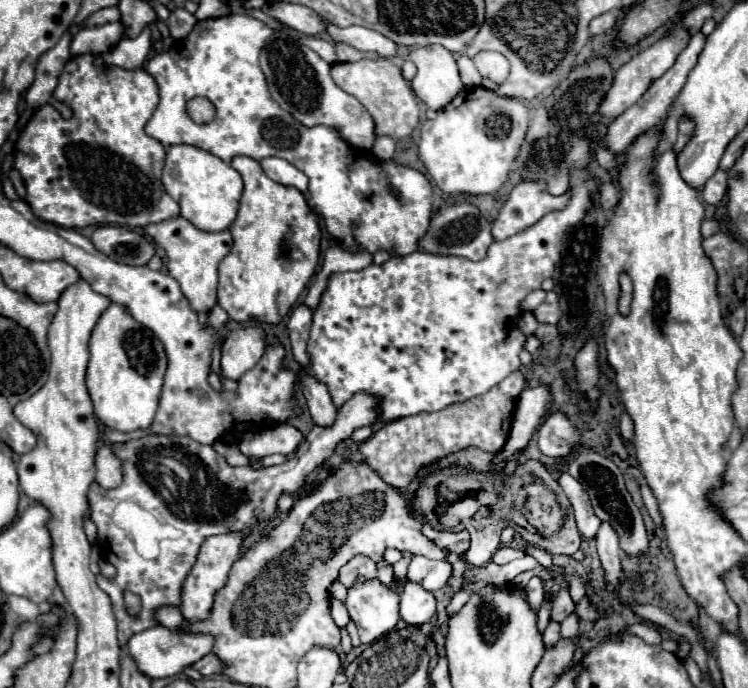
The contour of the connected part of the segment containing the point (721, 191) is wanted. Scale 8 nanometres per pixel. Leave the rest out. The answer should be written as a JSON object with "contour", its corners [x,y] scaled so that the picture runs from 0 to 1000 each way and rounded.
{"contour":[[[960,247],[960,250],[944,265],[944,270],[941,270],[941,276],[939,276],[941,294],[957,299],[957,297],[968,288],[968,282],[971,282],[971,259],[973,259],[973,250],[971,250],[971,247]]]}

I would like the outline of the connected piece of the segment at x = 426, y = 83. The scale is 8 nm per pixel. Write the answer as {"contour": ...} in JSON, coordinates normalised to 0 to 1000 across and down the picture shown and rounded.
{"contour":[[[594,67],[553,70],[548,73],[545,87],[559,96],[551,131],[575,160],[588,160],[607,142],[607,137],[612,137],[612,131],[620,128],[610,87]]]}

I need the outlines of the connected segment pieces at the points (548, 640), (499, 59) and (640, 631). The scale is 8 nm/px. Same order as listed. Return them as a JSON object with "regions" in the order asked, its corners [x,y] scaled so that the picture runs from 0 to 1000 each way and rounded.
{"regions":[[[[735,904],[733,913],[727,916],[727,936],[730,936],[730,942],[741,939],[746,930],[749,930],[749,907],[746,904]]],[[[652,73],[639,76],[634,81],[634,93],[647,113],[655,113],[666,122],[671,122],[682,105],[682,93],[679,93],[676,81],[668,76],[652,76]]],[[[848,907],[848,910],[842,910],[837,919],[853,922],[856,927],[861,927],[864,936],[882,936],[882,933],[885,933],[882,919],[880,919],[874,910],[866,910],[866,907]]]]}

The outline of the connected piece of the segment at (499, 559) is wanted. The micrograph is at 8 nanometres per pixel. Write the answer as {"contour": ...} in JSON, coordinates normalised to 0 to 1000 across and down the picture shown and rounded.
{"contour":[[[674,792],[663,801],[658,811],[658,815],[663,820],[671,821],[690,811],[698,811],[698,808],[701,808],[701,802],[698,802],[698,799]]]}

